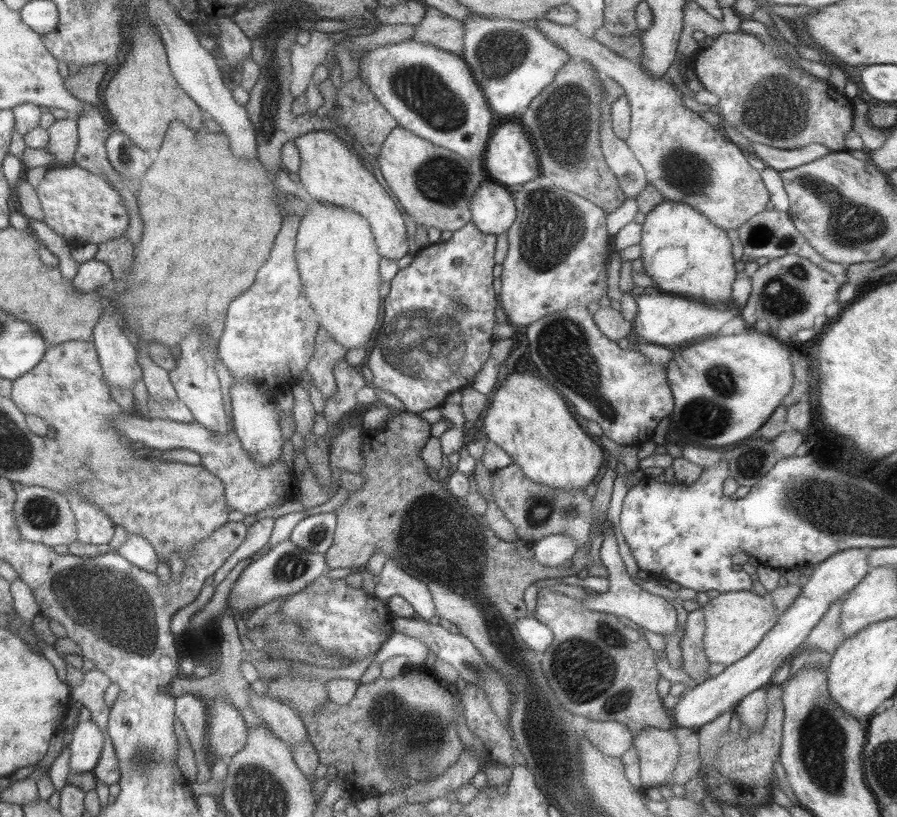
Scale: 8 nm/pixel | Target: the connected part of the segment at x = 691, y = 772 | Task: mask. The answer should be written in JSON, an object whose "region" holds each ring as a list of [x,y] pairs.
{"region":[[[674,727],[678,744],[681,748],[681,757],[677,764],[673,784],[685,784],[692,778],[700,776],[701,767],[703,764],[703,754],[701,749],[701,736],[696,729]]]}

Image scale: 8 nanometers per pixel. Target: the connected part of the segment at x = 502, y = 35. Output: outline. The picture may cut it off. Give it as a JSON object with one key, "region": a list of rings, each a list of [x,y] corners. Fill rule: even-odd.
{"region":[[[475,16],[464,24],[463,60],[470,66],[474,79],[484,92],[489,107],[508,116],[526,108],[532,98],[554,82],[558,70],[570,60],[570,55],[546,39],[536,27],[510,19],[488,19]]]}

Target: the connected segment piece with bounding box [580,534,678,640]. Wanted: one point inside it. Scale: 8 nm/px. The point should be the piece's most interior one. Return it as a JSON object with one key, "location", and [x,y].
{"location":[651,612]}

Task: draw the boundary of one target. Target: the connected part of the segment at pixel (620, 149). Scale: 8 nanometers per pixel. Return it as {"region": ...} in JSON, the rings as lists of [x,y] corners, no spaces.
{"region":[[[603,100],[602,103],[602,118],[601,118],[601,150],[606,160],[608,167],[612,169],[612,172],[617,176],[621,189],[627,196],[627,199],[636,199],[639,192],[649,183],[645,170],[640,165],[640,162],[636,160],[632,150],[628,147],[624,139],[618,138],[613,131],[612,119],[611,119],[611,100]]]}

